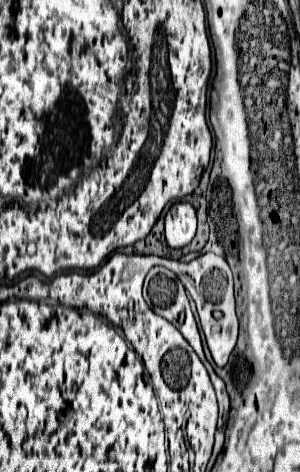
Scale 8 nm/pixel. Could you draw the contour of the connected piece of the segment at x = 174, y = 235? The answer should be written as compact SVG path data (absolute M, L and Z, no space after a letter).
M177 201L165 215L165 239L169 247L179 249L191 243L197 231L197 217L195 209L189 203Z

